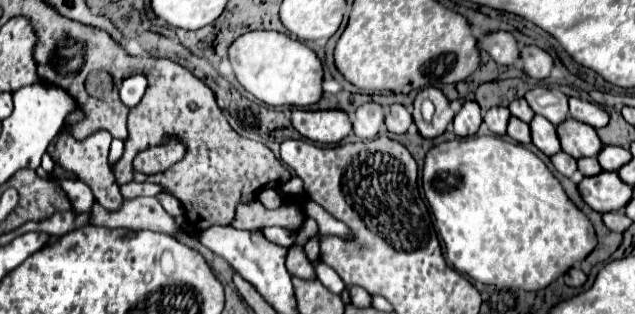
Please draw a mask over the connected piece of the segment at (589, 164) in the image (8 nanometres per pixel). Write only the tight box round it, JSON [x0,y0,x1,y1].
[578,157,602,177]

